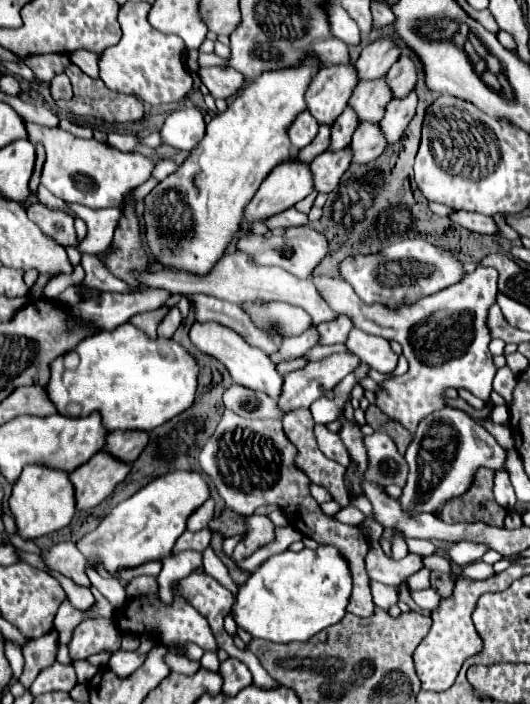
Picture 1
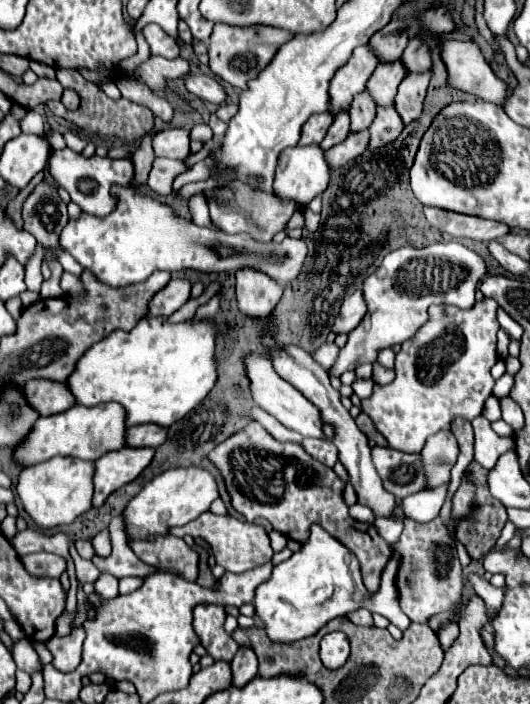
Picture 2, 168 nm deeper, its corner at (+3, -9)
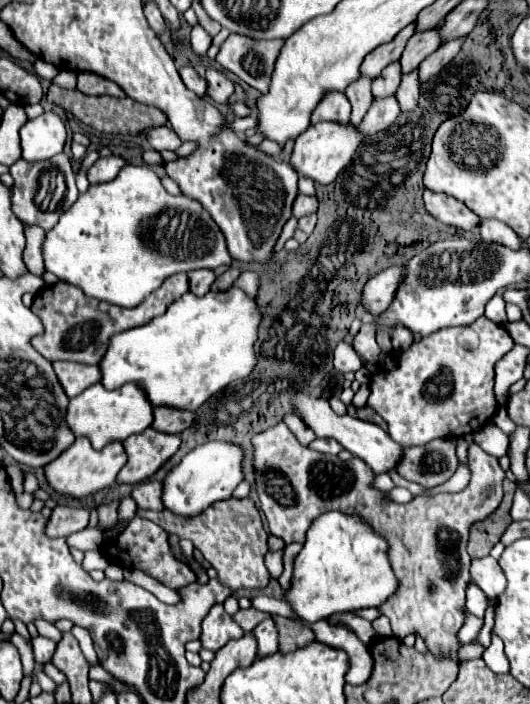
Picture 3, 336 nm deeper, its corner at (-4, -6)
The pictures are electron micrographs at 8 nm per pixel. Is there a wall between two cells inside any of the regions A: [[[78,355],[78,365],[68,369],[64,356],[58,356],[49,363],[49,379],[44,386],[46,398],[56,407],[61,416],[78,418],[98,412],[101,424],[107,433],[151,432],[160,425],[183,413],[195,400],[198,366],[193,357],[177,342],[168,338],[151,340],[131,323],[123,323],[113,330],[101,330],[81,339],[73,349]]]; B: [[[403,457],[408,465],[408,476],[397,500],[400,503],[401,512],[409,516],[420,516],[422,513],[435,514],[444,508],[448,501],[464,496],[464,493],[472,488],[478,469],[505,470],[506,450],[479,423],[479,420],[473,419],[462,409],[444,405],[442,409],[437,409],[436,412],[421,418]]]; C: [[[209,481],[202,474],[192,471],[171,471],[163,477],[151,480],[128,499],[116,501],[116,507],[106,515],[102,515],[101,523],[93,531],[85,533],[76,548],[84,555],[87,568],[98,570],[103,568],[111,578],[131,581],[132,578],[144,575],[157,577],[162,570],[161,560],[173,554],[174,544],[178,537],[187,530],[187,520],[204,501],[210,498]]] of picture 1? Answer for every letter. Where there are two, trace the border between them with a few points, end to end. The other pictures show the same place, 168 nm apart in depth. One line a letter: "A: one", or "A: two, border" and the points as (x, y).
A: one
B: one
C: two, border (160, 560), (149, 560), (142, 565), (124, 570), (121, 573), (122, 578)

